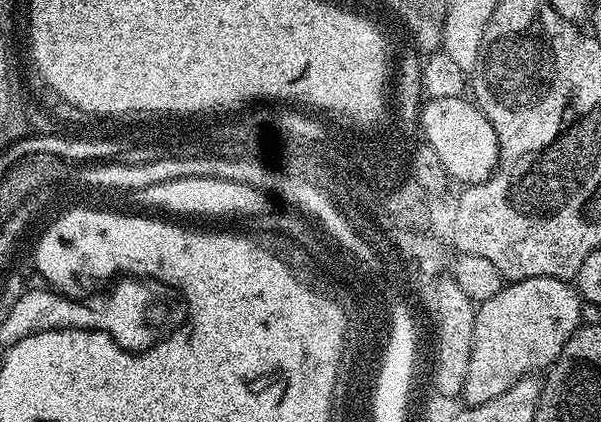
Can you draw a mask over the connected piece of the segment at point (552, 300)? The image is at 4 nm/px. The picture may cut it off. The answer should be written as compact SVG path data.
M543 276L507 283L499 292L492 294L492 298L481 301L474 314L474 341L466 375L465 403L470 406L486 403L497 395L504 394L509 387L525 376L549 369L560 350L564 350L564 342L568 342L568 338L583 323L583 303L573 283Z

